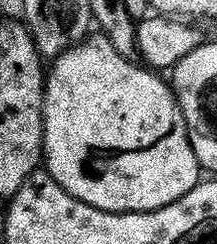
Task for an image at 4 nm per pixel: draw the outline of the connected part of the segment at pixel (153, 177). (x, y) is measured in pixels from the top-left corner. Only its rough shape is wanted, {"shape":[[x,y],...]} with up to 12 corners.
{"shape":[[91,34],[43,85],[45,171],[106,212],[201,180],[158,71]]}

